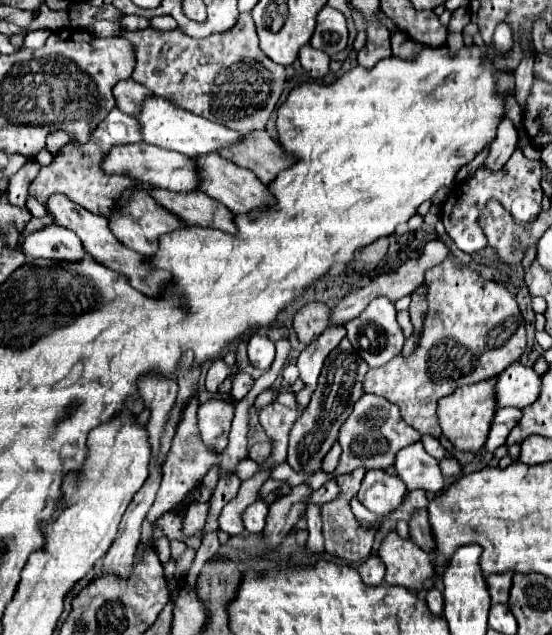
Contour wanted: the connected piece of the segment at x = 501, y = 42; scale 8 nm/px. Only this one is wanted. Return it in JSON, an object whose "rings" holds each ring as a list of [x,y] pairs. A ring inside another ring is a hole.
{"rings":[[[500,22],[494,30],[494,36],[492,36],[492,48],[494,52],[500,56],[500,54],[506,54],[514,48],[514,38],[512,38],[512,28],[506,24],[506,22]]]}

